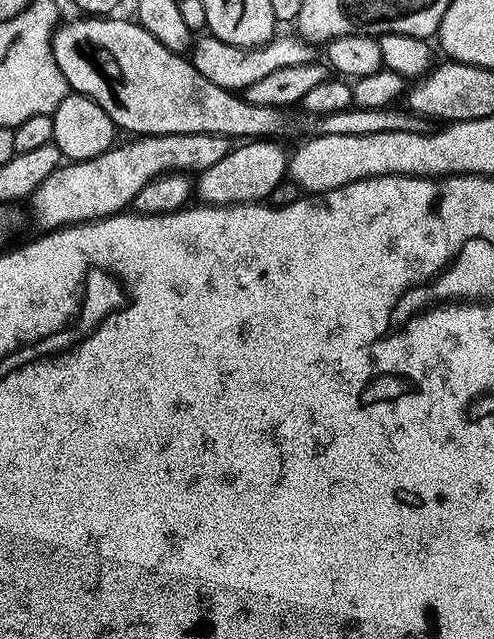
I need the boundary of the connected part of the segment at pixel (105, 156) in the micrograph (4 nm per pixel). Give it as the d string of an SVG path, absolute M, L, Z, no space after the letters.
M174 133L127 139L124 145L116 144L93 159L63 163L53 170L29 198L31 217L39 231L111 217L114 213L124 212L137 191L154 177L176 171L190 171L195 175L204 173L213 167L213 163L225 159L228 151L229 141L222 133Z

